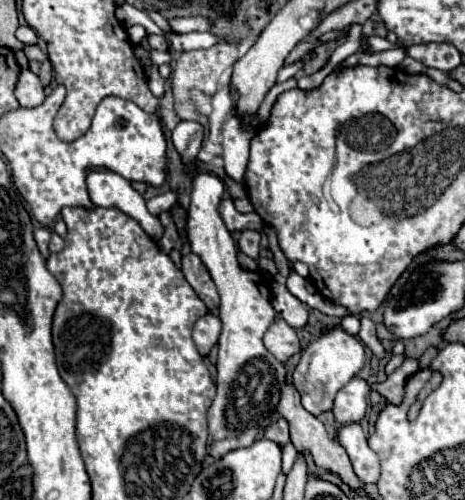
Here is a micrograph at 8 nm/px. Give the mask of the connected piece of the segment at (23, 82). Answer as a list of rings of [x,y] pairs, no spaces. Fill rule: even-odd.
[[[30,70],[20,72],[18,84],[16,84],[16,98],[18,98],[20,106],[26,106],[26,108],[32,108],[32,106],[38,106],[44,102],[44,98],[46,98],[44,86],[34,72],[30,72]]]

